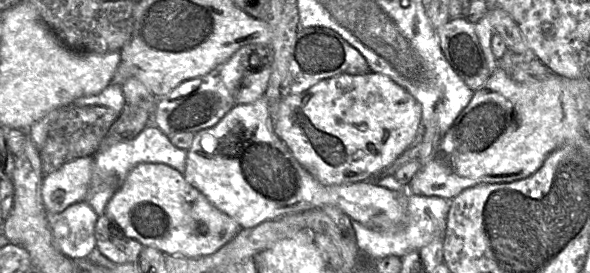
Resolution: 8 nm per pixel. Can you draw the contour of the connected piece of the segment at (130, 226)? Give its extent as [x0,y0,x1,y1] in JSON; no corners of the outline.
[105,163,240,257]

